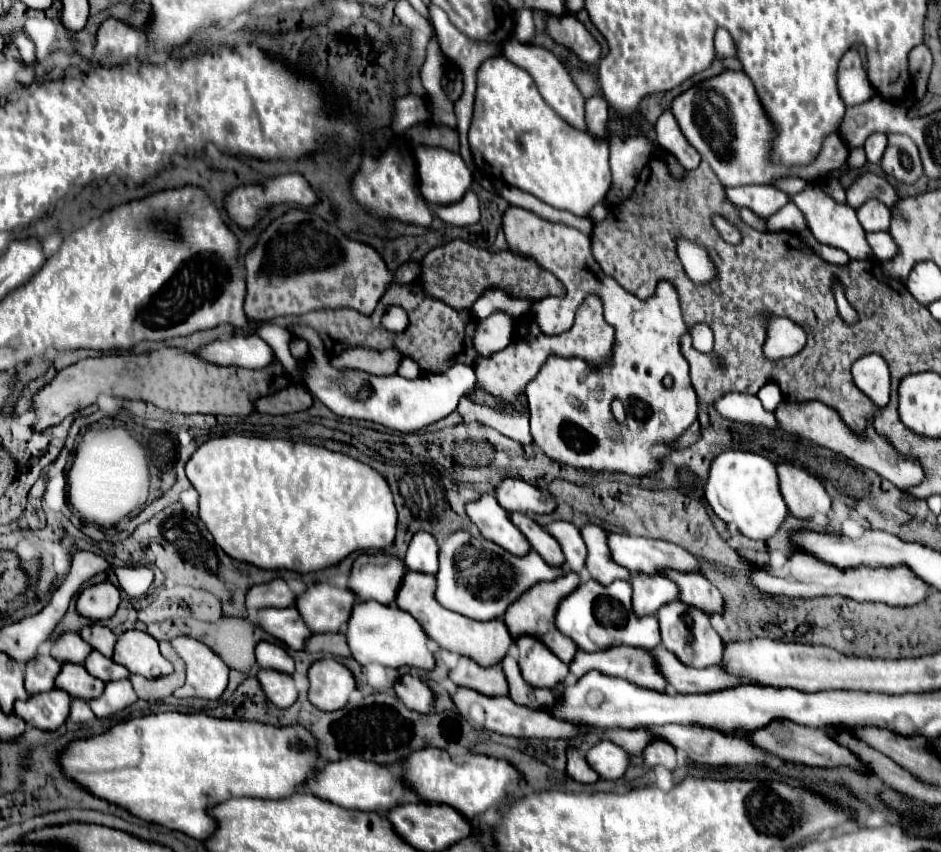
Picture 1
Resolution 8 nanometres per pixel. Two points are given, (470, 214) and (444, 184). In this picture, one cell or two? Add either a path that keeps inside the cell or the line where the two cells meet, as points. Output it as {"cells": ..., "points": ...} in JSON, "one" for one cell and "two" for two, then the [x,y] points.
{"cells":"two","points":[[426,201],[430,202],[431,204],[438,204],[439,206],[449,206],[450,204],[455,204],[459,202],[467,193],[467,191],[471,188]]}

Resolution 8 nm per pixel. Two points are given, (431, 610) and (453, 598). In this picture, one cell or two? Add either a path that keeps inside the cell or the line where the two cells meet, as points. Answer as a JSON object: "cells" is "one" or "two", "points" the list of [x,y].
{"cells":"two","points":[[435,575],[437,580],[435,597],[444,608],[480,622],[503,617]]}

